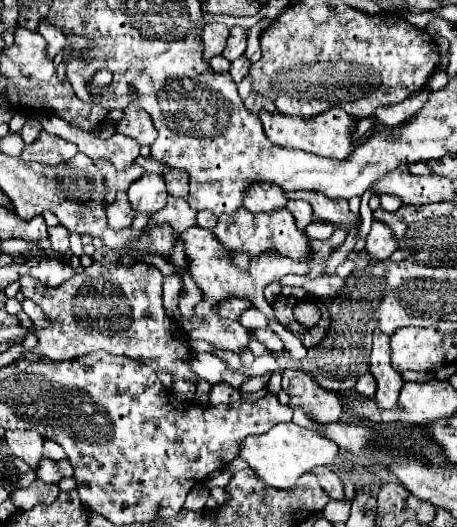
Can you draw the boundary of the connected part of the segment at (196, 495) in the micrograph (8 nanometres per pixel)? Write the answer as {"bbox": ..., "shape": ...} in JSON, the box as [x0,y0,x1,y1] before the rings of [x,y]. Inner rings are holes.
{"bbox":[185,487,209,509],"shape":[[[195,487],[193,491],[189,491],[187,501],[185,501],[185,509],[203,509],[205,501],[209,497],[209,489],[207,487]]]}

